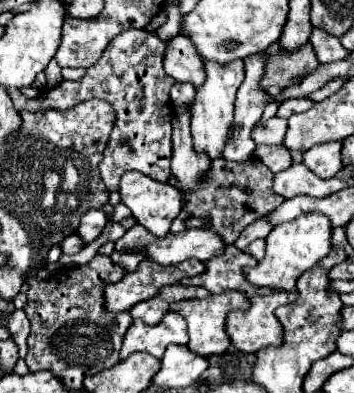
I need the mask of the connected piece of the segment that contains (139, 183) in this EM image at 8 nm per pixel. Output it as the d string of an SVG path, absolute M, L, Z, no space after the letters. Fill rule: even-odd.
M127 171L121 177L121 185L119 185L119 195L121 201L131 209L133 217L137 219L139 225L143 225L149 233L157 235L157 237L165 237L169 233L171 221L179 215L181 211L181 191L169 183L157 183L153 179L149 179L143 173L137 171Z

